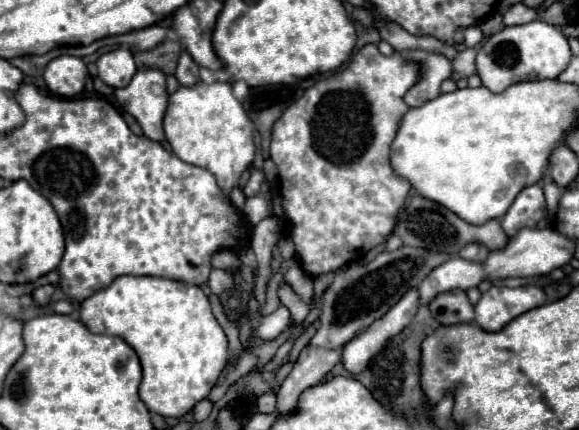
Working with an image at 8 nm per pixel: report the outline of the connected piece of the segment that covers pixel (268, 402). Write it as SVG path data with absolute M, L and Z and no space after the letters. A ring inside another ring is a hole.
M261 394L261 396L257 396L255 408L257 408L257 412L265 412L265 414L275 410L275 394Z

